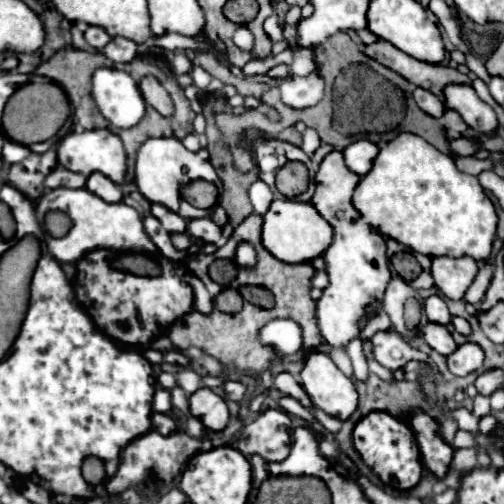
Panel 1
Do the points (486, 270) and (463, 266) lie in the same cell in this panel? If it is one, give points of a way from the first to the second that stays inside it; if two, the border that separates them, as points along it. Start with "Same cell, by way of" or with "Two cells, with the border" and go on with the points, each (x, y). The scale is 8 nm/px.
Two cells, with the border (464, 299), (466, 291), (470, 288), (470, 285), (472, 285), (474, 279), (476, 279), (476, 277), (478, 276), (480, 270), (479, 262)

